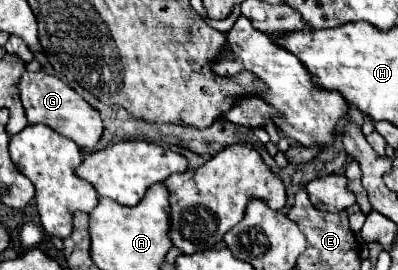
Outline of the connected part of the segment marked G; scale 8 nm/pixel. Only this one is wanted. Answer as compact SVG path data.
M25 72L19 82L17 90L23 102L23 108L27 112L29 124L45 124L53 130L59 130L59 134L75 140L81 148L93 148L103 132L103 122L99 112L89 106L73 88L69 88L63 80L57 76L51 76L47 72Z

